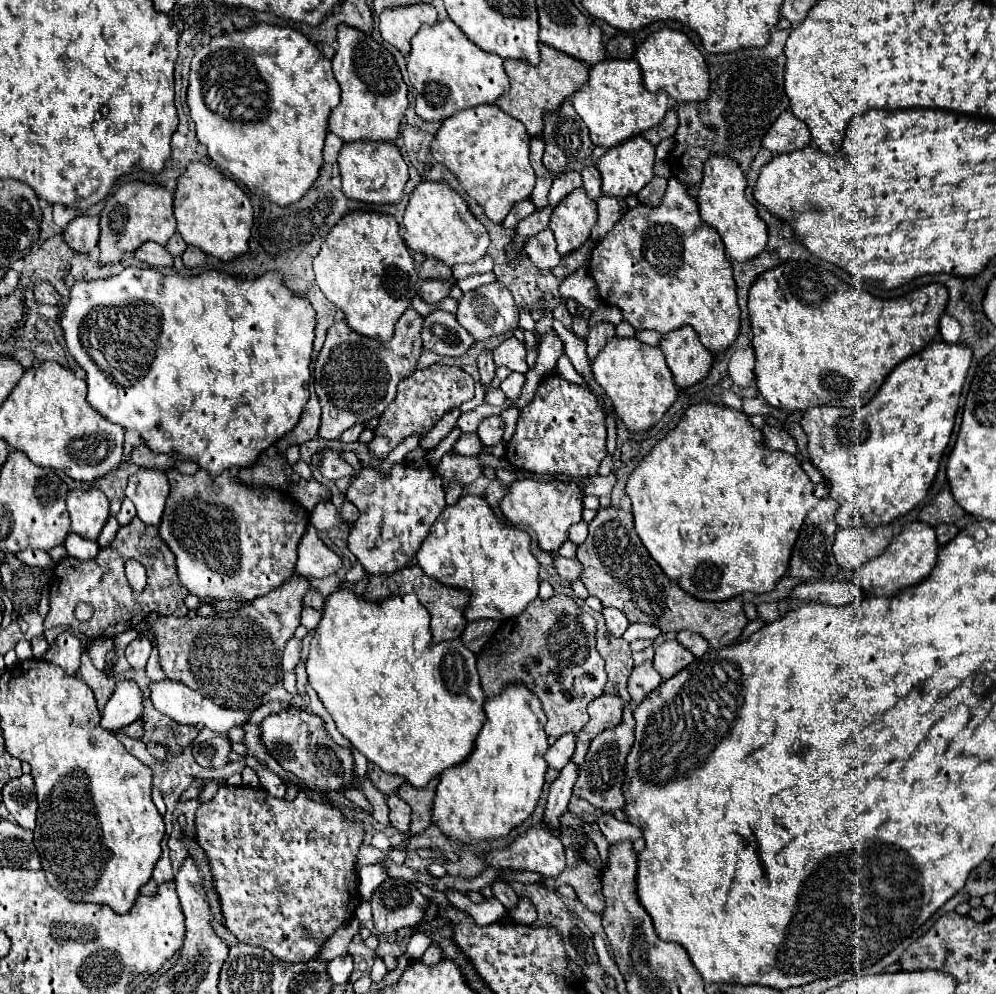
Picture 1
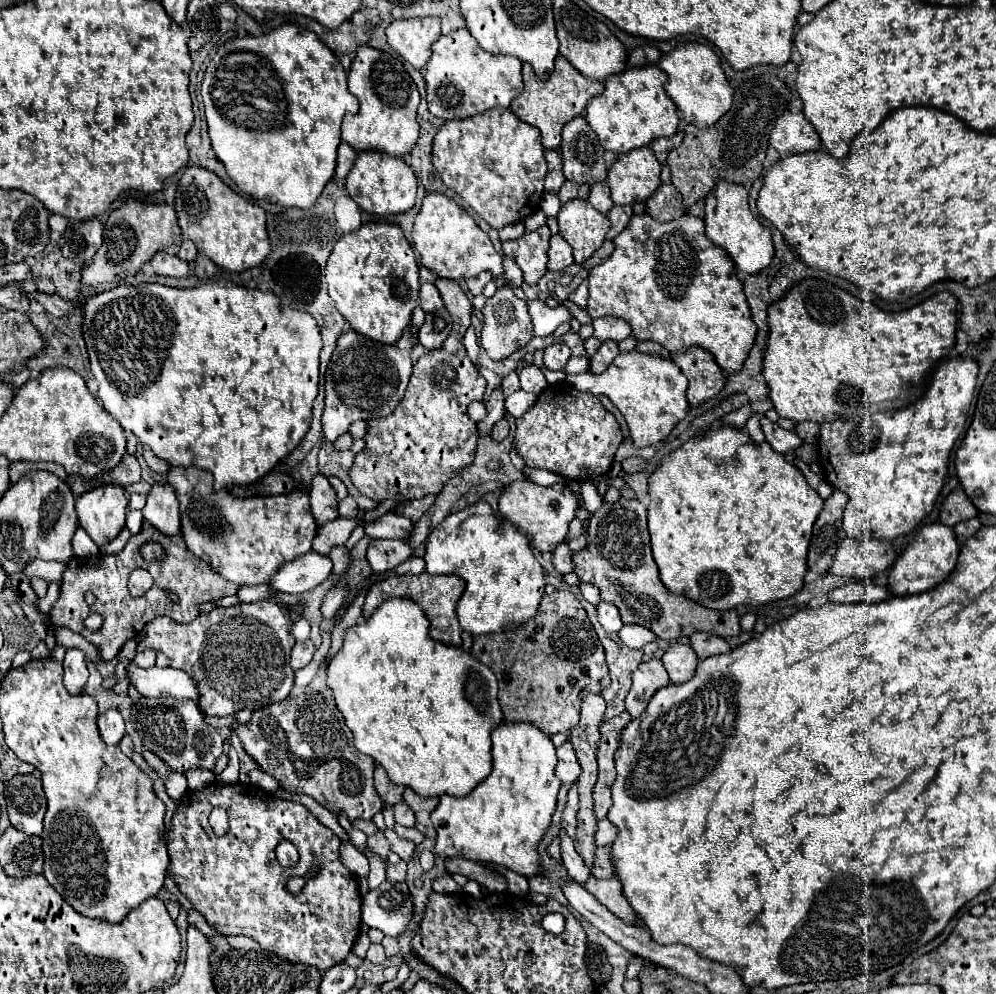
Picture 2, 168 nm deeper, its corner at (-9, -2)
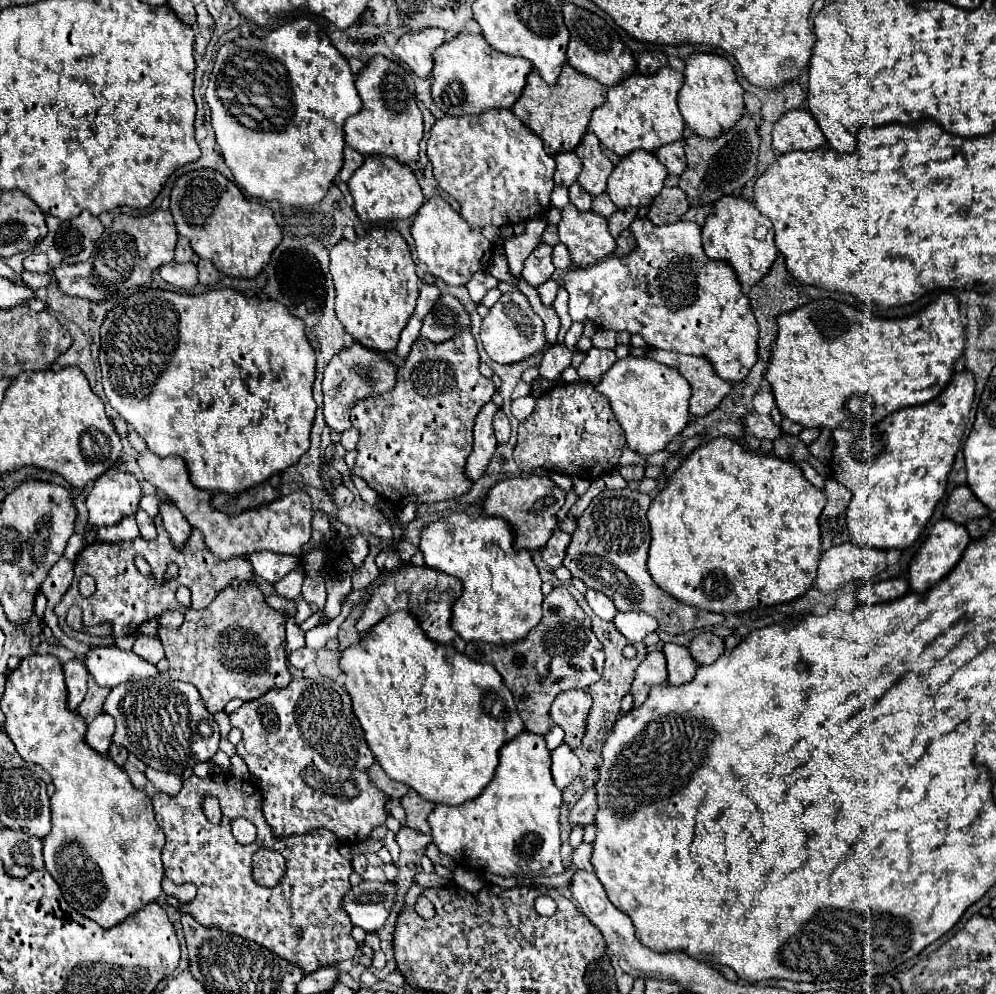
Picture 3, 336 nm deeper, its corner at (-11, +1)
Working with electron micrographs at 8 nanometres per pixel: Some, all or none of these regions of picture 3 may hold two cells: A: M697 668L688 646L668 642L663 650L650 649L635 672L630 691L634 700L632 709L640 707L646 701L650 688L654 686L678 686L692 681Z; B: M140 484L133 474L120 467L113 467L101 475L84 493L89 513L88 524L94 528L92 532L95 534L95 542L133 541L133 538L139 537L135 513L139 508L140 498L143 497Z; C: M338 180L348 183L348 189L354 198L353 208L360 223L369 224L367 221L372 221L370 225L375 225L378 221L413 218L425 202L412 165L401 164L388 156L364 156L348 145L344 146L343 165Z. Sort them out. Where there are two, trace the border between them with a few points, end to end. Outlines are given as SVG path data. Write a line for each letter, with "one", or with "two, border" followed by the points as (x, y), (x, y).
A: two, border (663, 650), (666, 661), (667, 683)
B: two, border (134, 516), (125, 516), (114, 524), (100, 525), (94, 529)
C: two, border (365, 156), (362, 164), (346, 181)

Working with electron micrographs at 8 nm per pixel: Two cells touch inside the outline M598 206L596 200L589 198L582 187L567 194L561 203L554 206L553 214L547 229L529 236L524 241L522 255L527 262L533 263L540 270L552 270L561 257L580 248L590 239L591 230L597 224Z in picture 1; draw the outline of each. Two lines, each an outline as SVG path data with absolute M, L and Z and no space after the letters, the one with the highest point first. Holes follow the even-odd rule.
M582 187L576 188L567 194L561 203L554 206L549 229L553 232L556 241L556 249L559 255L565 256L577 248L580 248L590 239L591 230L597 224L598 206L596 200L589 198Z
M549 227L526 238L522 255L526 257L527 262L533 263L540 270L552 270L562 257L557 252L555 236Z

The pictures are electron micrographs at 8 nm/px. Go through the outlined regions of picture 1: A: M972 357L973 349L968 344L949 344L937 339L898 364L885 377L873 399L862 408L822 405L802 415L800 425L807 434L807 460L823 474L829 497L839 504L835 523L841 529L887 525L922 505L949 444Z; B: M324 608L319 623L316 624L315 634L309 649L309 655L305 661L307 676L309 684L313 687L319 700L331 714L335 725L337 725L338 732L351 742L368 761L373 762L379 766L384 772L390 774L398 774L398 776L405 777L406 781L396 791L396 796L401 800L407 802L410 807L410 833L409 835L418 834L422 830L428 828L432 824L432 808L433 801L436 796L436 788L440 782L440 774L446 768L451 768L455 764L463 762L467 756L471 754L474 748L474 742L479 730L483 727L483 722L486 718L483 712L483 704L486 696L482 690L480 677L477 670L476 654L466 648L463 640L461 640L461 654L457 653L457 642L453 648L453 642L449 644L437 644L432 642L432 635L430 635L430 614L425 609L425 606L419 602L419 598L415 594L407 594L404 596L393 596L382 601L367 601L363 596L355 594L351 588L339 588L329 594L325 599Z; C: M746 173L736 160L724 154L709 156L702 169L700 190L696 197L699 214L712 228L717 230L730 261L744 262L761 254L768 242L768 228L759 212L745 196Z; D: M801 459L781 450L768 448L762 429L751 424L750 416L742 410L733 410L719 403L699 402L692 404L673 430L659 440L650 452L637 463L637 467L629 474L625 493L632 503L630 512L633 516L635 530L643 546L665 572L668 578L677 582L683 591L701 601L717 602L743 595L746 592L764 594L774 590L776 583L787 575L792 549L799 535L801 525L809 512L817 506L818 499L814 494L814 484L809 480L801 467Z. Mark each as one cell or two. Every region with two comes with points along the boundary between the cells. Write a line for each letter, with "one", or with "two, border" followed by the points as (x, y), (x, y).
A: one
B: two, border (439, 777), (433, 777), (420, 787), (413, 785), (408, 780), (406, 781)
C: one
D: one

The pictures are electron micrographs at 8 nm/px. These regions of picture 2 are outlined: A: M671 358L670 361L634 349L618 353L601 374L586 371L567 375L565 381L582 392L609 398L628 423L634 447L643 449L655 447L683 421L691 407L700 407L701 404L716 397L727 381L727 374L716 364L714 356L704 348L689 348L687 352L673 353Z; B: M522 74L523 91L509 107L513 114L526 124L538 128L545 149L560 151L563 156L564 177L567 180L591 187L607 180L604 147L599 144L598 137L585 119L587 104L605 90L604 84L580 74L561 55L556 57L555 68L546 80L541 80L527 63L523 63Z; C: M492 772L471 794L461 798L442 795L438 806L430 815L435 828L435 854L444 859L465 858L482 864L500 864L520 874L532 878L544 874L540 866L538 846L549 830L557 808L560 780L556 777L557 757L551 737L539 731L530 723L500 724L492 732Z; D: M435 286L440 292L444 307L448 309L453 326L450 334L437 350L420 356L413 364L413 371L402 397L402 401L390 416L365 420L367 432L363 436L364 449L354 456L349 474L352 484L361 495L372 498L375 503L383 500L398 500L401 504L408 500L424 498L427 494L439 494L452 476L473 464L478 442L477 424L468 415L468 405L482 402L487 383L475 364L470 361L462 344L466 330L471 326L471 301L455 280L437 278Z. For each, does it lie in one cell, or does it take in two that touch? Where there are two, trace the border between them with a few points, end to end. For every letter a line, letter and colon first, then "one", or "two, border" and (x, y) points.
A: two, border (671, 361), (686, 379), (688, 385), (685, 397), (690, 407)
B: two, border (584, 115), (573, 117), (561, 129), (559, 149)
C: one
D: one

